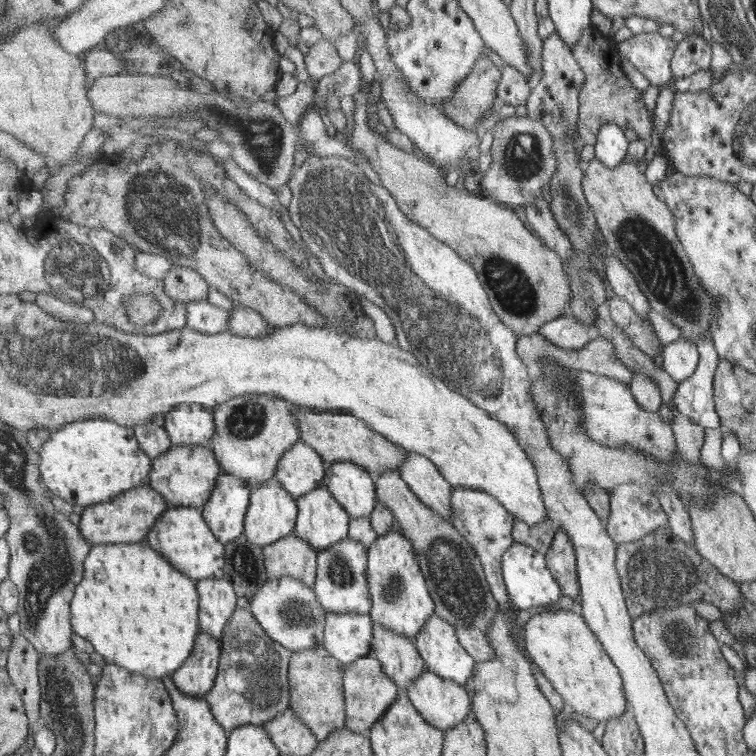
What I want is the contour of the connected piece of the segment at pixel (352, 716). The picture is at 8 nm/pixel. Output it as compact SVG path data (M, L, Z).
M375 656L359 658L355 663L345 666L344 692L346 693L347 724L353 732L367 733L379 719L383 718L385 711L397 700L400 688L393 678L390 678L382 662Z

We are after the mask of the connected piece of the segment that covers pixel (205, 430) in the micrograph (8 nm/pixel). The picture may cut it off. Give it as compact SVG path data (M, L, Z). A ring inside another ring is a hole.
M179 404L165 415L163 426L174 445L212 447L218 424L213 410L201 405Z

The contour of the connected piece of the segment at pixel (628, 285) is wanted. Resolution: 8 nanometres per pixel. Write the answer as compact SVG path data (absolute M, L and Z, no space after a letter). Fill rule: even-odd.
M613 253L611 256L604 256L604 264L607 268L607 282L611 284L613 294L625 298L635 307L635 311L643 315L645 321L649 321L647 312L651 307L650 300L645 296L633 272Z

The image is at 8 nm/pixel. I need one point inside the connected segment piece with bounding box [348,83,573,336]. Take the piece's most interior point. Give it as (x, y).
(527, 282)

